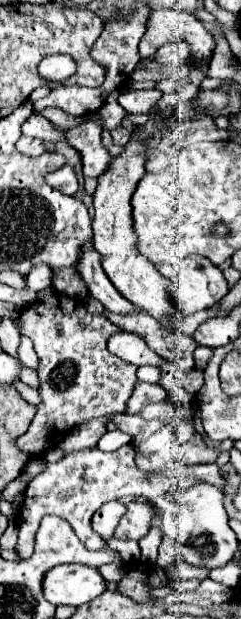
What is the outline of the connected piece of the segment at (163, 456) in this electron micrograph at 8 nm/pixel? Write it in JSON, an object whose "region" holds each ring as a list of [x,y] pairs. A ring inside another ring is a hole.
{"region":[[[145,420],[145,427],[140,433],[145,433],[145,440],[139,446],[143,446],[147,450],[147,456],[155,454],[158,460],[162,461],[161,472],[155,474],[147,474],[141,472],[139,468],[135,468],[133,462],[133,448],[135,456],[138,447],[121,446],[115,452],[101,452],[99,448],[93,450],[81,450],[81,452],[73,452],[63,456],[59,462],[55,464],[47,464],[47,468],[35,476],[27,490],[25,490],[25,500],[21,504],[21,510],[17,514],[17,526],[19,526],[19,542],[17,542],[17,556],[19,560],[27,560],[33,554],[33,538],[35,532],[39,528],[39,522],[45,514],[55,514],[63,520],[69,522],[69,526],[73,528],[73,532],[77,534],[77,538],[87,546],[87,550],[103,550],[105,542],[89,528],[91,524],[91,516],[95,514],[95,510],[99,510],[99,506],[103,506],[105,502],[117,500],[121,496],[135,496],[135,498],[143,498],[147,502],[151,502],[155,508],[159,508],[159,512],[167,514],[167,508],[175,508],[177,500],[183,496],[183,490],[189,490],[191,486],[195,486],[195,482],[211,482],[213,486],[217,486],[219,490],[225,490],[225,478],[221,474],[221,470],[215,464],[185,464],[181,461],[186,452],[184,446],[181,445],[175,435],[175,429],[170,424],[163,424],[161,420]]]}

